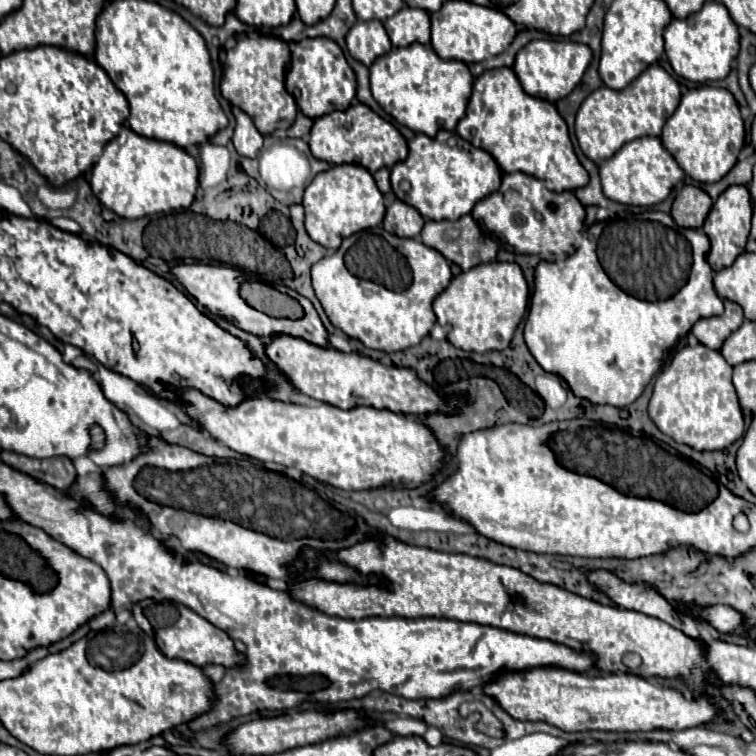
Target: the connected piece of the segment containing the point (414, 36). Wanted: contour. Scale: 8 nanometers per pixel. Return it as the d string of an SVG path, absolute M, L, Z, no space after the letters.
M404 6L384 22L390 42L394 46L408 46L408 42L430 44L430 14L422 8Z

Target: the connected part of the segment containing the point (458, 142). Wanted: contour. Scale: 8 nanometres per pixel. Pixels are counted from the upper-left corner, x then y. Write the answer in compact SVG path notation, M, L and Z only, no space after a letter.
M440 130L436 136L416 134L408 142L408 158L392 168L392 190L398 200L414 206L430 220L456 220L470 214L474 204L500 188L502 170L486 150L474 148L458 134Z

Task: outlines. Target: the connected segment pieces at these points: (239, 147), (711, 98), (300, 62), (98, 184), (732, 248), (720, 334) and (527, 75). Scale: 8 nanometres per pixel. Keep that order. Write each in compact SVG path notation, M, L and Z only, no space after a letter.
M234 106L232 112L236 116L236 128L234 128L234 136L232 136L232 144L234 144L236 152L240 156L256 158L262 148L262 134L254 126L252 118L248 114L244 114L240 108Z
M698 86L682 96L680 106L670 120L666 120L660 138L664 148L690 178L698 182L718 182L736 164L744 146L744 136L744 120L734 96L724 88Z
M304 38L292 44L292 62L286 74L286 90L308 118L324 116L332 110L346 110L356 98L356 74L346 62L342 48L330 38Z
M122 126L120 134L104 146L92 170L90 186L112 212L122 218L142 218L156 212L190 208L198 188L198 164L184 148L172 142L144 138Z
M730 186L718 196L704 222L704 232L710 238L710 252L706 256L710 266L714 264L718 268L726 268L736 260L738 254L744 252L750 234L750 220L752 220L752 200L746 186Z
M724 300L724 304L726 312L722 316L702 318L692 326L692 334L698 338L698 342L712 350L720 350L724 338L728 338L728 334L732 334L744 322L742 308L736 302Z
M532 40L518 54L514 62L514 72L526 94L556 102L568 96L574 86L580 82L584 70L592 60L592 50L586 44L570 42L570 40Z

